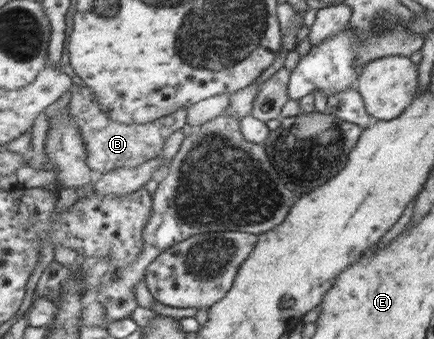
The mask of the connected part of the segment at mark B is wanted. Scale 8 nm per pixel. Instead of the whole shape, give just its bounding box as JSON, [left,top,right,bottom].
[68,84,186,175]

